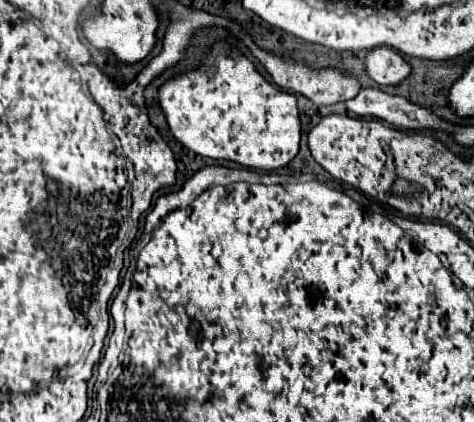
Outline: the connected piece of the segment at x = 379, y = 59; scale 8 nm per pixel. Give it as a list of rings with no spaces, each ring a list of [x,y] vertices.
[[[375,48],[365,58],[365,70],[371,80],[381,86],[399,84],[409,76],[409,64],[393,48]]]

